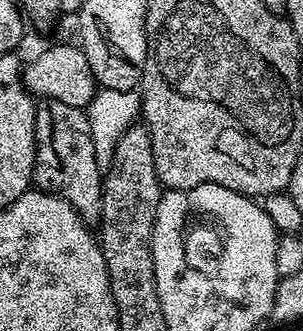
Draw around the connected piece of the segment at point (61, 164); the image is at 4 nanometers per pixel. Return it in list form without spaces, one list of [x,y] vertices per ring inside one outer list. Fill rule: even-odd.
[[[49,99],[40,102],[35,108],[35,174],[33,183],[38,190],[59,195],[88,225],[100,222],[103,214],[104,172],[97,167],[97,153],[93,153],[93,133],[89,129],[86,110],[82,107],[65,105],[65,101]]]

